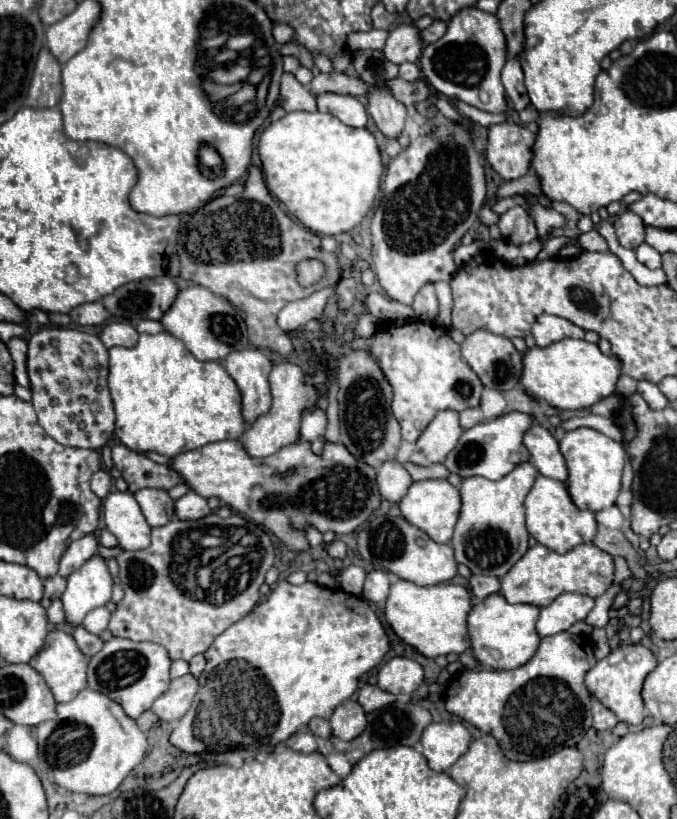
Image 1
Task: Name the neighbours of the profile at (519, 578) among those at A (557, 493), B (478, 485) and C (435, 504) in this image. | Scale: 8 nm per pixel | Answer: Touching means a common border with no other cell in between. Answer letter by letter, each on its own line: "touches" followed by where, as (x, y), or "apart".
A: touches (566, 550)
B: touches (514, 564)
C: apart

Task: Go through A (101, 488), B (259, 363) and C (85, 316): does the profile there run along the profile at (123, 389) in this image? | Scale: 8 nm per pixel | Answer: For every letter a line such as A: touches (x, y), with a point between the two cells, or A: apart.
A: apart
B: touches (236, 389)
C: apart

